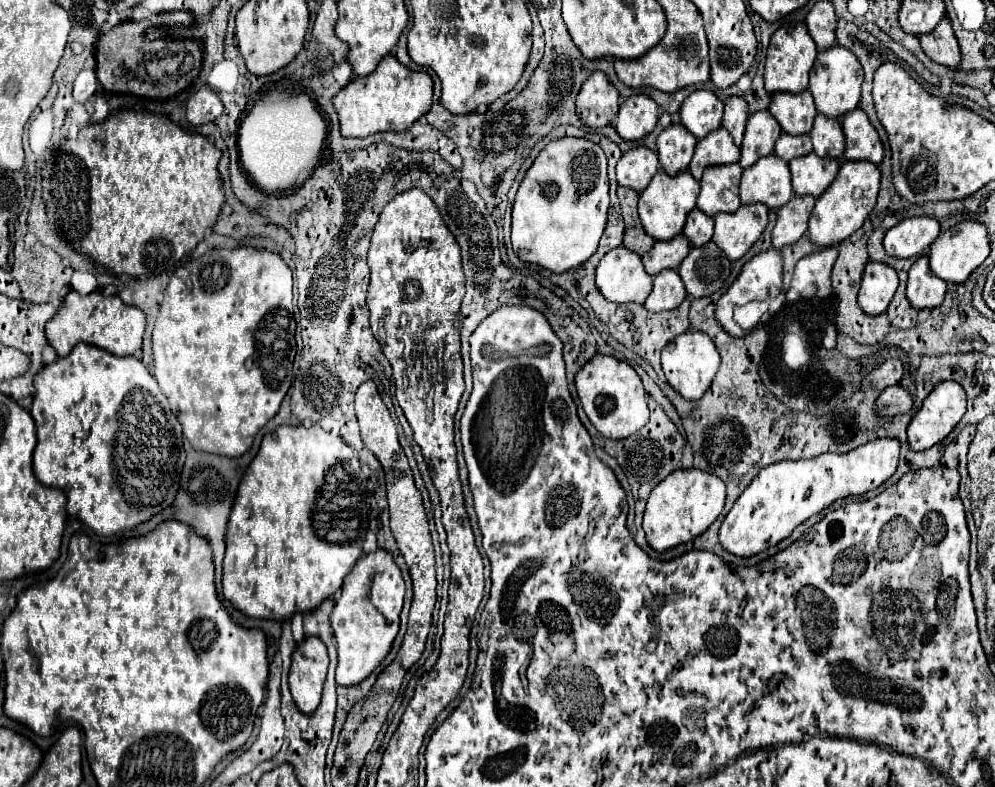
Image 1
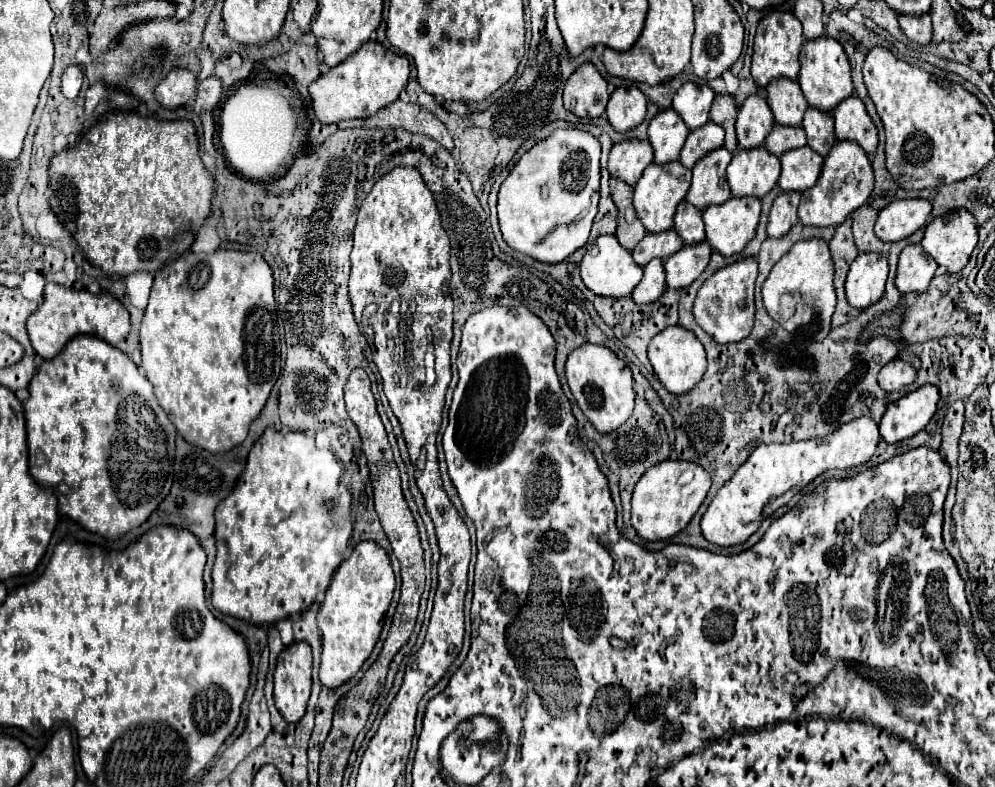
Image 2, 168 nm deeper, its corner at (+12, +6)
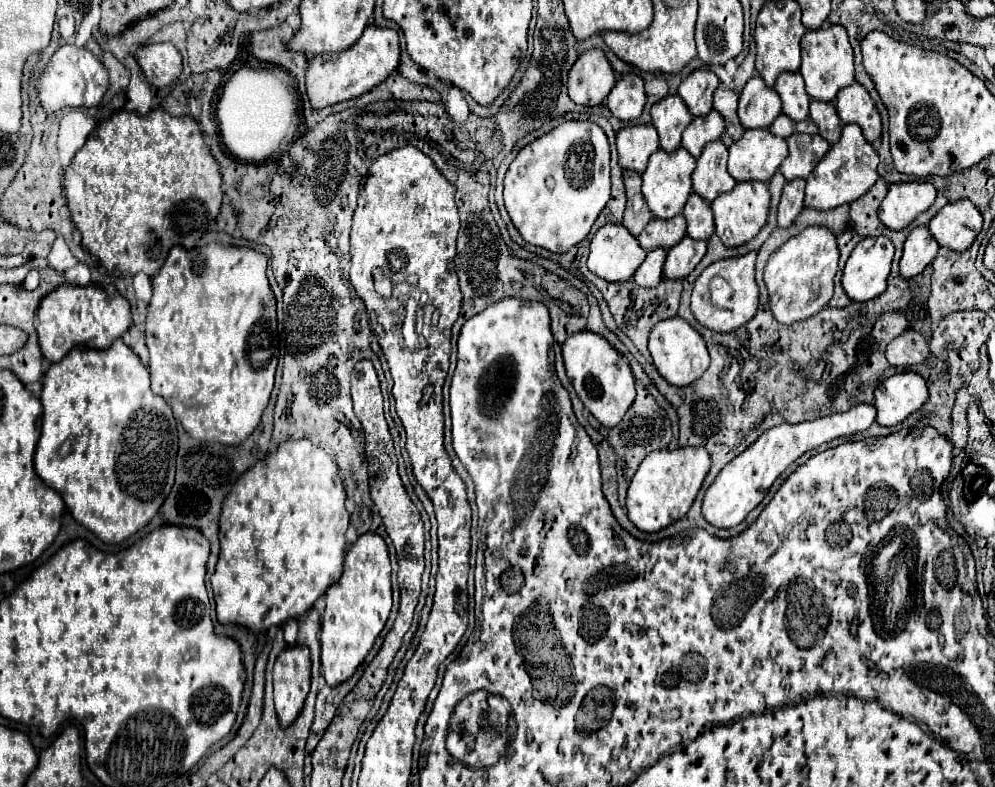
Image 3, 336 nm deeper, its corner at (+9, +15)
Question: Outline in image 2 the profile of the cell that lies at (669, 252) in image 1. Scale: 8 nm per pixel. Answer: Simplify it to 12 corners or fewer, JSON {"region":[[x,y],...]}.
{"region":[[674,229],[646,233],[632,251],[636,265],[674,255],[684,243]]}

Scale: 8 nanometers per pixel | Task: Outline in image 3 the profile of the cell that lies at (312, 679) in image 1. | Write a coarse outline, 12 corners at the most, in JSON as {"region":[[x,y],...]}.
{"region":[[285,648],[273,670],[275,712],[287,728],[303,710],[311,660]]}

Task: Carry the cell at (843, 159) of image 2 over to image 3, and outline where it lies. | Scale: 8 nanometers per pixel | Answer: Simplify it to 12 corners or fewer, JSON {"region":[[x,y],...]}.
{"region":[[857,124],[807,178],[805,206],[831,210],[877,180],[879,156]]}

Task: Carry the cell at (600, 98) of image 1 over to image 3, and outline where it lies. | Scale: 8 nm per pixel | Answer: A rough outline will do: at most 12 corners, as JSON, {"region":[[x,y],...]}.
{"region":[[599,48],[569,72],[569,98],[599,106],[615,72]]}

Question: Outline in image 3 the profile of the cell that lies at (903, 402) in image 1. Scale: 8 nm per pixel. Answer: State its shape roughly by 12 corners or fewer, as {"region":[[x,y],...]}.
{"region":[[905,330],[887,344],[891,366],[921,364],[929,342],[921,332]]}

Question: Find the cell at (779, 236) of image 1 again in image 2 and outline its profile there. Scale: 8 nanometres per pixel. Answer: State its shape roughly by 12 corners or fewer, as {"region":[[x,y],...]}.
{"region":[[798,191],[774,199],[768,237],[782,237],[798,221]]}

